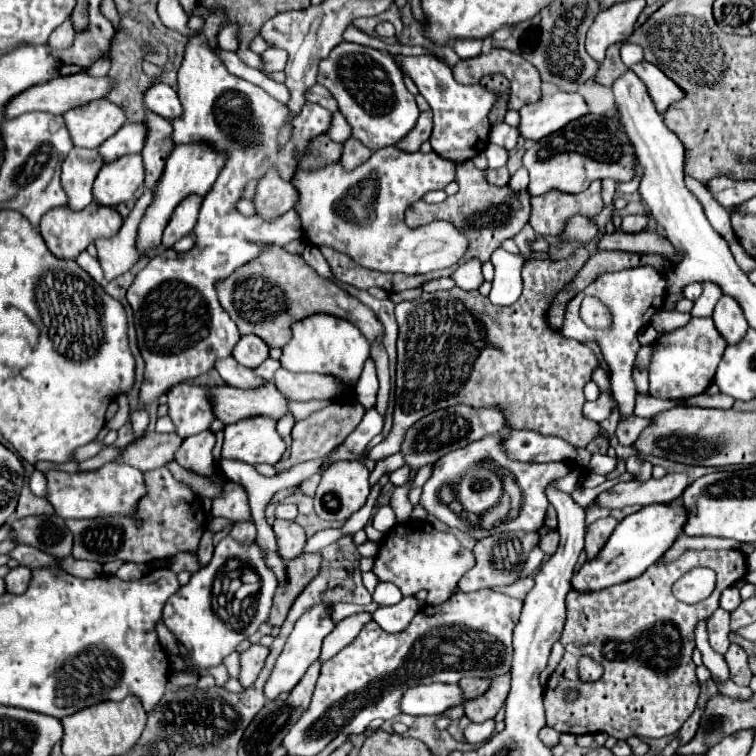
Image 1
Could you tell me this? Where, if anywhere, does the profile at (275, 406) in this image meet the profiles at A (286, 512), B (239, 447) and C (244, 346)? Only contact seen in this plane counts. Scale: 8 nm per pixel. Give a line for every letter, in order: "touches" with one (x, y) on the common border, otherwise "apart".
A: apart
B: touches (252, 416)
C: apart

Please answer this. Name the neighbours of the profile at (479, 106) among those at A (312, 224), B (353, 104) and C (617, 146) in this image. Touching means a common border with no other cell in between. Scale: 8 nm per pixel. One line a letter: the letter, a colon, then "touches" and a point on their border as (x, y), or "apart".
A: touches (443, 158)
B: touches (398, 65)
C: apart

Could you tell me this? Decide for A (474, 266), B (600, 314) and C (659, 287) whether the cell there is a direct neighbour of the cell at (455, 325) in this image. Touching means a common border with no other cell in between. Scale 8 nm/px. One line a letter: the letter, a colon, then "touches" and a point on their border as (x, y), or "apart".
A: touches (465, 289)
B: apart
C: touches (570, 338)

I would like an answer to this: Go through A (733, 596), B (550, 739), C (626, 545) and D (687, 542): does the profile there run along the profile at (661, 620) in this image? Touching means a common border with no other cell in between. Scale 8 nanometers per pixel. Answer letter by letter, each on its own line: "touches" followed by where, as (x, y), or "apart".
A: touches (721, 592)
B: touches (553, 728)
C: touches (618, 583)
D: touches (698, 548)

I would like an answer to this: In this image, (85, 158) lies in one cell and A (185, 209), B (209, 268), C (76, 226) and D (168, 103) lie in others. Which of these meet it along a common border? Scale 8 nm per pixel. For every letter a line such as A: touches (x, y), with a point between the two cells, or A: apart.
A: apart
B: apart
C: touches (79, 210)
D: apart

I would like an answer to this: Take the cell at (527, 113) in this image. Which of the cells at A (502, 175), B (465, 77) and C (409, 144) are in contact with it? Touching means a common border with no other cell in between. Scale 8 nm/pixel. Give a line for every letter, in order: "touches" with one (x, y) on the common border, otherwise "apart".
A: apart
B: touches (531, 102)
C: apart

